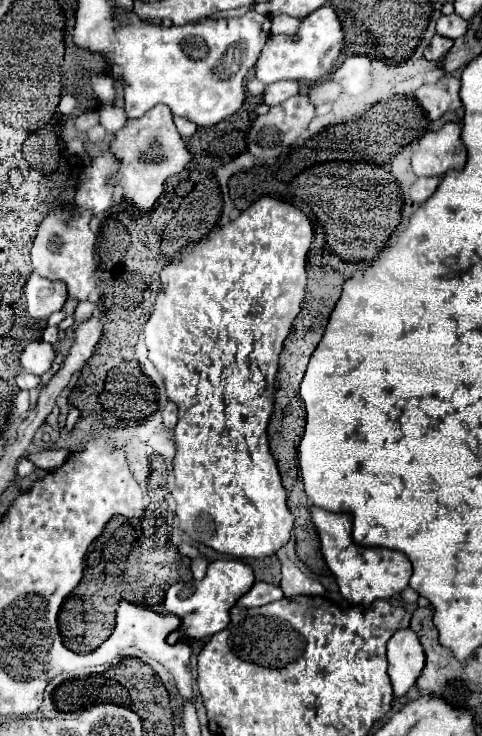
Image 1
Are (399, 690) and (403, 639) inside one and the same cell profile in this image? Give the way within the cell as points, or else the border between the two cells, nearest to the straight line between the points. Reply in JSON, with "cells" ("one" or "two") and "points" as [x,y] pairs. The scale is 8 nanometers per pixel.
{"cells":"one","points":[[400,665]]}

